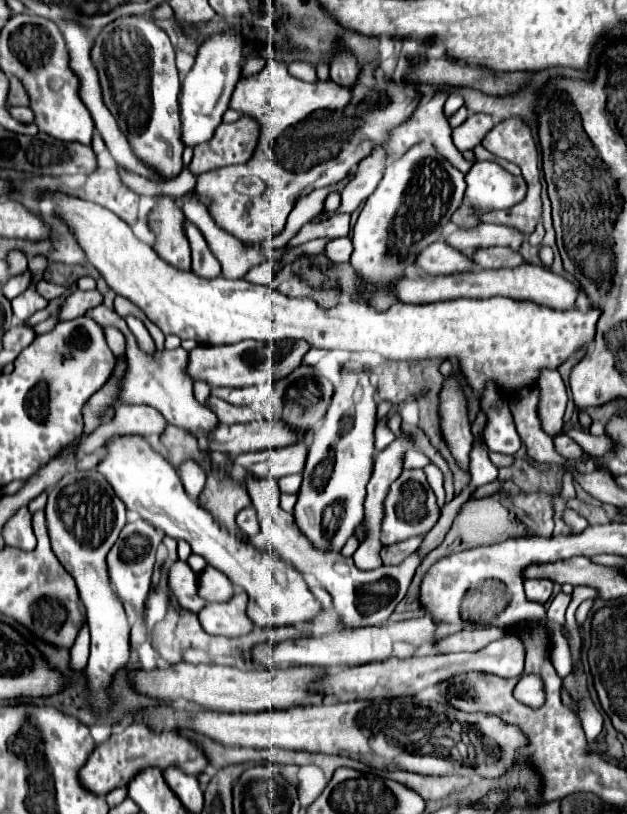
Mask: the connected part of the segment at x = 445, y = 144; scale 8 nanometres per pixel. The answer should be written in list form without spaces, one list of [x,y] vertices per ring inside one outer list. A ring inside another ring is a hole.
[[[445,92],[435,94],[431,100],[421,100],[419,106],[417,106],[417,110],[415,110],[405,122],[401,122],[397,128],[391,130],[391,134],[389,134],[389,144],[387,144],[387,156],[389,156],[391,160],[401,158],[413,144],[423,142],[423,140],[429,140],[429,142],[433,142],[433,144],[437,146],[437,150],[439,150],[455,168],[459,168],[459,170],[465,172],[465,174],[469,172],[469,168],[477,162],[477,159],[474,157],[472,160],[465,160],[462,153],[453,146],[451,126],[449,122],[447,122],[447,118],[443,118],[443,116],[445,116],[445,114],[443,114],[443,104],[445,104],[445,100],[447,100],[447,94],[445,94]]]

